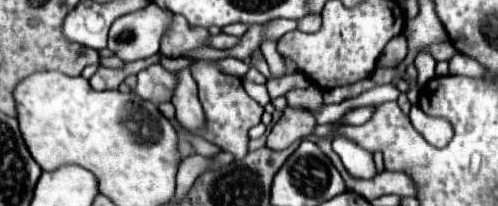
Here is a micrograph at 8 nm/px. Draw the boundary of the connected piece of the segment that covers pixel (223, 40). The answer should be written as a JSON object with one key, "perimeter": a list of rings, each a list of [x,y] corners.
{"perimeter":[[[218,34],[218,36],[212,36],[212,40],[210,40],[210,46],[214,46],[214,48],[232,48],[236,44],[238,44],[238,38],[228,36],[228,34]]]}

